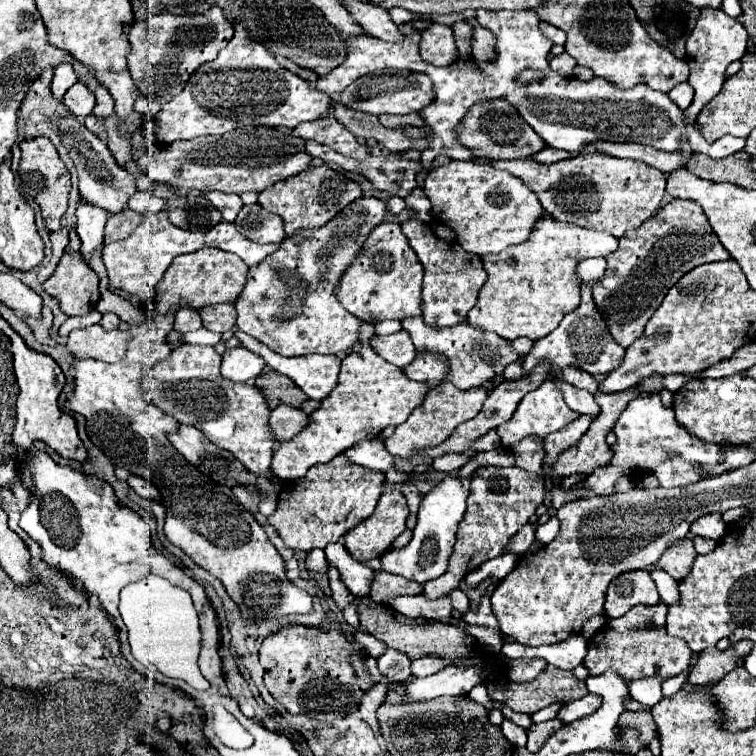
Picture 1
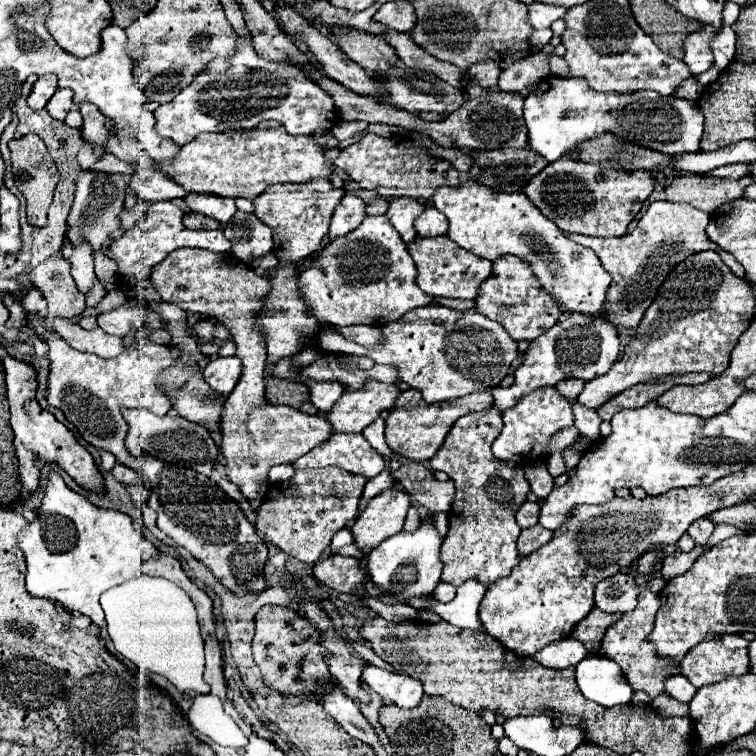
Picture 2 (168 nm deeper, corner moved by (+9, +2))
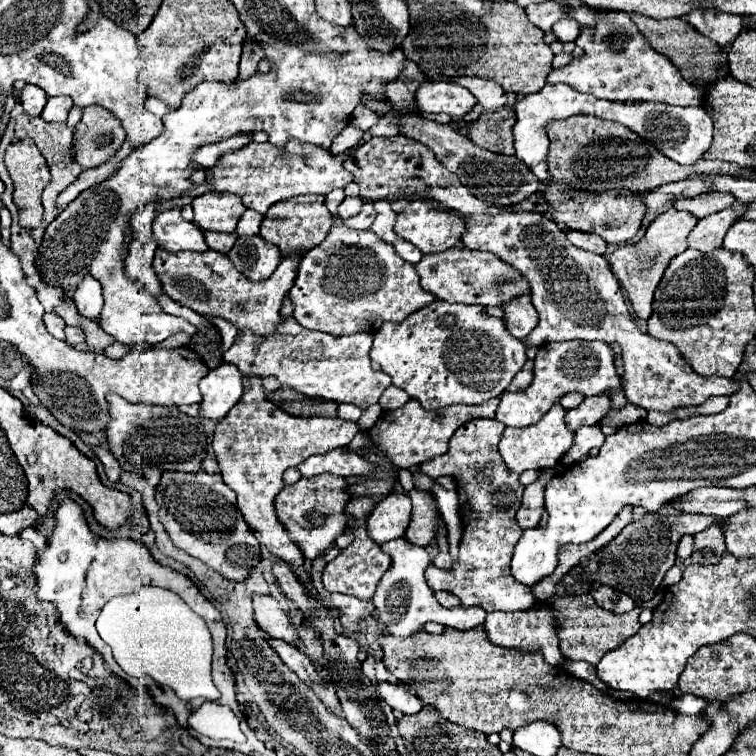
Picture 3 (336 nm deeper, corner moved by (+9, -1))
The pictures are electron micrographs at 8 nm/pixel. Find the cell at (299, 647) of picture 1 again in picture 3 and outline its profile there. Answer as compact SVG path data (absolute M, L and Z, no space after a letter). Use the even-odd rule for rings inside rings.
M255 595L253 597L253 611L257 625L271 637L283 639L291 645L297 645L297 627L291 623L291 619L283 613L277 599L271 595Z

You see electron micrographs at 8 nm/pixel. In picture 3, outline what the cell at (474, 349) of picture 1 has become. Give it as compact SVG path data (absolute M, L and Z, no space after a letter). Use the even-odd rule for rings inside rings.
M437 299L399 323L383 323L373 335L371 361L381 365L381 369L393 379L393 385L405 389L409 397L417 399L427 411L435 411L453 403L483 403L501 397L515 373L521 371L527 355L523 341L515 339L501 319L487 315L481 305L447 303Z

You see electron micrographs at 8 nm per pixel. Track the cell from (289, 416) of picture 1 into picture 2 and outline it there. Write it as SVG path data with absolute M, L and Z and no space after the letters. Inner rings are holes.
M181 248L173 254L169 254L161 264L157 264L151 272L151 284L155 292L161 296L163 302L173 302L185 312L199 312L201 316L209 318L215 316L219 322L223 322L229 332L233 334L233 342L237 346L237 356L243 360L243 374L237 384L237 388L227 396L221 416L221 454L225 458L225 470L233 484L239 486L239 490L245 494L245 498L253 504L253 510L257 510L265 496L263 482L267 480L267 472L275 464L287 464L295 462L299 456L309 452L311 448L319 446L323 440L329 438L331 426L321 414L305 414L301 410L289 408L285 405L271 405L265 400L265 338L255 326L255 314L261 310L261 300L269 292L267 276L257 276L255 270L247 264L241 264L233 260L229 254L219 254L211 250L195 250L195 248Z

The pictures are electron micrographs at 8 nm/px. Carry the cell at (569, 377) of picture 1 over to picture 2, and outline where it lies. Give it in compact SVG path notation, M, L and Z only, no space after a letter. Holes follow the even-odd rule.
M561 380L561 384L557 384L557 390L567 398L567 400L575 400L579 394L581 394L581 390L583 390L583 386L585 386L585 382L583 380Z

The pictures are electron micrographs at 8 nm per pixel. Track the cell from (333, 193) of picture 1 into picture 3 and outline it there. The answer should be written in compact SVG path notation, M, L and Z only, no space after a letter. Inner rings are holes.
M299 195L293 199L285 199L281 203L275 203L269 207L263 223L261 223L261 237L265 237L269 243L277 245L283 253L283 257L293 255L295 251L307 253L311 247L317 247L329 233L333 223L333 217L329 209L325 207L325 197L321 195Z

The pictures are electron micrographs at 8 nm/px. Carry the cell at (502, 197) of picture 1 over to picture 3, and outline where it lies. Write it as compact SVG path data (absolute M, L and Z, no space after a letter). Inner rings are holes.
M503 211L499 215L471 215L465 217L467 231L461 237L463 245L467 249L477 249L477 251L489 251L499 255L505 263L511 263L517 267L531 285L531 299L539 315L539 325L531 331L527 337L527 345L547 345L551 341L571 341L571 339L585 339L585 341L605 341L605 343L619 343L623 349L623 391L627 397L627 403L643 407L647 411L663 411L663 413L673 413L679 407L699 407L703 405L709 397L713 395L733 395L737 391L737 379L725 379L725 377L701 377L693 371L693 367L683 359L683 355L673 347L669 341L657 341L649 333L641 333L635 321L631 319L629 307L625 303L625 297L621 293L619 281L611 273L611 267L603 255L589 253L585 249L573 247L565 231L557 227L555 221L547 219L545 215L537 213L509 213Z

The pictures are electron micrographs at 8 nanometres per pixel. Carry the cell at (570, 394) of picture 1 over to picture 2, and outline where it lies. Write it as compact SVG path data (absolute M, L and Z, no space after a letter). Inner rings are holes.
M573 400L571 402L571 408L573 408L573 418L575 418L575 426L577 430L587 436L589 440L597 442L601 436L599 436L599 424L601 424L601 418L599 414L593 410L593 408L585 408L581 402Z

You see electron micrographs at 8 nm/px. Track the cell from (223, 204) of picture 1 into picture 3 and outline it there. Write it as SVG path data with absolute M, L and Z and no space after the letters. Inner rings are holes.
M211 191L199 195L191 203L193 207L193 223L203 231L219 231L219 233L235 233L237 221L247 209L237 195Z

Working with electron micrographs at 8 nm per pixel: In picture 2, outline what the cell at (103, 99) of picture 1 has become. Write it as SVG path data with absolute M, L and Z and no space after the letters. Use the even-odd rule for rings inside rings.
M83 102L79 106L79 112L83 116L83 138L97 144L97 146L105 146L107 138L109 138L109 130L105 126L105 116L99 112L99 108L95 104Z

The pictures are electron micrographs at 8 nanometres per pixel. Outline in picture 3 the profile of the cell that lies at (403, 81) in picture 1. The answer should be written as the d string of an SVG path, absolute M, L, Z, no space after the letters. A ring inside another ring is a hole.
M427 81L417 89L417 105L429 115L445 113L453 119L461 119L475 107L475 103L477 99L469 89L449 81Z

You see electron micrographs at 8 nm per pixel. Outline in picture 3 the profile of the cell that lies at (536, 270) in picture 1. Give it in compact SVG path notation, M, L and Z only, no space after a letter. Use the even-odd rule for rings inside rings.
M521 297L521 299L513 299L511 303L503 305L505 309L505 323L509 327L509 331L525 341L527 335L537 327L537 311L533 311L533 303L531 297Z

